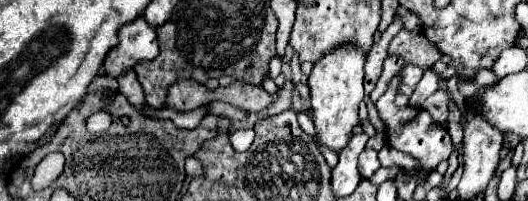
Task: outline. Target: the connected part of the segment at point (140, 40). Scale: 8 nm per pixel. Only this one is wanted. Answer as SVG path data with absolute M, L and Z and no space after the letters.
M137 18L121 28L119 46L109 52L103 68L107 76L117 78L129 68L133 68L137 62L155 60L157 56L159 44L155 30L145 22L145 18Z

